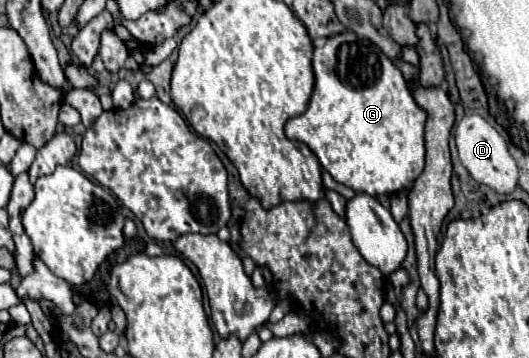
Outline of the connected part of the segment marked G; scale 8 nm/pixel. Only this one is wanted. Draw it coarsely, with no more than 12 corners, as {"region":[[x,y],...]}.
{"region":[[352,31],[316,47],[286,137],[372,197],[424,169],[426,115]]}

